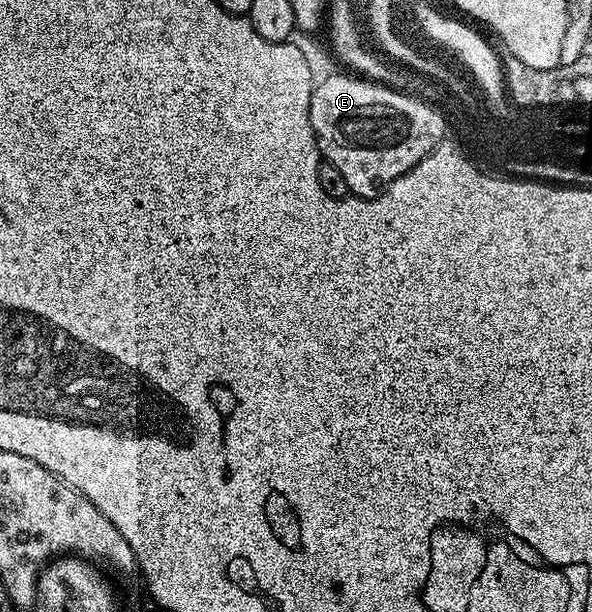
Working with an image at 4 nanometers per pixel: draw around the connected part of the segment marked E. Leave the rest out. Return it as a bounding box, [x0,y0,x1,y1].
[310,70,446,200]

